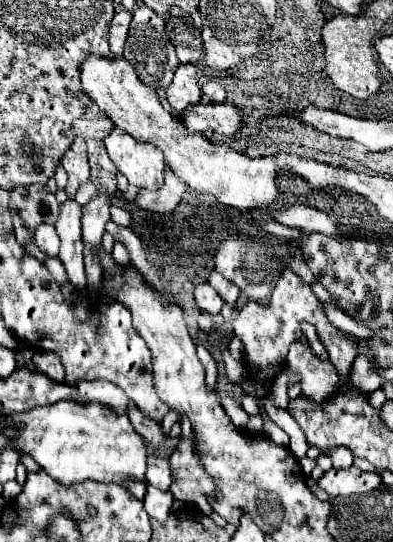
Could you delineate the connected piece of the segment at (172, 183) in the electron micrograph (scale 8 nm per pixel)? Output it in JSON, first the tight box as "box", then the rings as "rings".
{"box":[134,170,186,214],"rings":[[[166,170],[164,186],[156,192],[140,190],[138,196],[134,198],[134,202],[136,202],[136,206],[140,206],[144,210],[166,214],[166,212],[172,212],[178,206],[184,192],[186,192],[184,182],[180,182],[180,178],[174,178],[172,170]]]}

